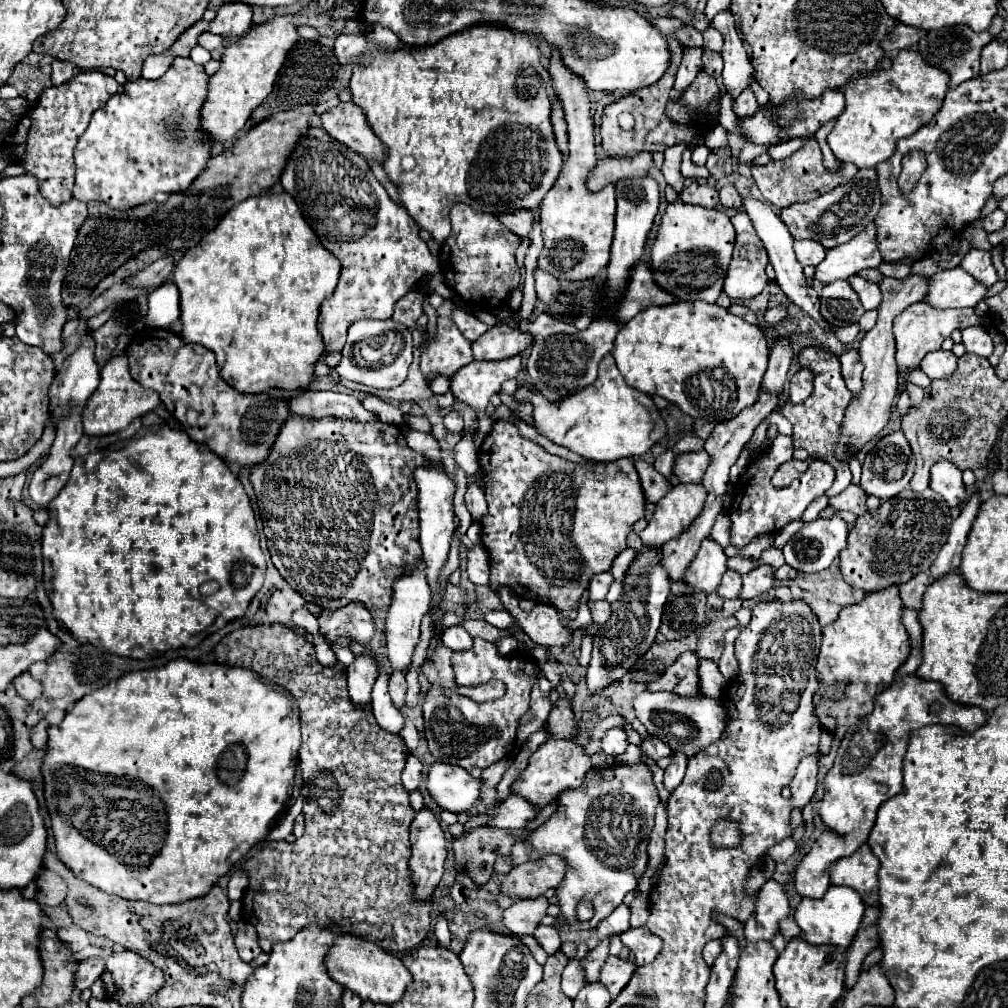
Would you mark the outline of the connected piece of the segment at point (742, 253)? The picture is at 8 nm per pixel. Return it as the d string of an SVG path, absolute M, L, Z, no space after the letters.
M738 212L736 216L732 216L732 224L736 230L736 244L722 292L730 300L750 300L758 296L768 284L764 272L768 264L766 248L754 234L754 226L750 226L750 218L746 218L746 212Z

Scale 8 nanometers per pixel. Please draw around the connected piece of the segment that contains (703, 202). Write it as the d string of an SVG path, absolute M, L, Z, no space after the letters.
M692 182L690 186L686 186L682 190L682 200L690 202L690 204L698 204L704 208L716 208L718 206L718 190L714 186L708 184L700 184L700 182Z

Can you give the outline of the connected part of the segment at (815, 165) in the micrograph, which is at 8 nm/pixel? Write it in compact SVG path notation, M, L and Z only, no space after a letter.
M810 138L798 152L794 152L790 158L786 160L778 160L778 162L770 162L766 166L752 166L752 178L756 182L756 186L760 188L762 196L766 202L770 202L776 208L786 208L794 202L802 202L802 200L814 200L826 192L830 192L832 188L850 182L850 178L854 178L854 174L858 172L856 166L850 164L842 164L844 168L840 172L826 172L822 166L822 150L816 138Z

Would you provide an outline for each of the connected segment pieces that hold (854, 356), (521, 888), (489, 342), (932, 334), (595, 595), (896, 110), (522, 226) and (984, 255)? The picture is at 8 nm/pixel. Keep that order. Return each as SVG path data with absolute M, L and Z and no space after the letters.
M850 348L850 350L846 350L842 356L838 356L838 360L840 360L840 364L842 364L844 382L846 382L846 386L852 390L854 396L862 390L862 370L864 370L864 364L860 362L858 352L860 352L858 348Z
M542 858L538 862L526 862L512 868L500 882L500 892L518 900L534 900L546 890L556 888L566 874L566 862L562 858Z
M508 324L494 326L472 342L474 360L504 360L522 354L532 344L532 340L532 334L520 332Z
M918 302L906 308L902 314L898 314L892 328L896 338L898 372L914 370L928 352L940 350L940 344L952 334L952 330L964 330L968 326L980 326L980 324L982 318L974 310L934 310L932 306L926 306L926 302Z
M608 572L596 574L594 578L590 578L588 598L590 598L590 600L604 600L610 584L612 584L612 574L608 574Z
M902 50L888 70L880 68L850 80L844 86L844 112L836 118L826 138L836 160L852 162L858 168L874 168L878 162L888 160L896 148L896 140L914 134L934 118L948 92L946 82L946 74L926 66L916 50Z
M530 210L504 212L504 214L498 214L496 218L516 236L528 236L528 232L532 228L532 212Z
M970 250L964 260L960 262L960 266L970 274L974 276L980 284L984 286L992 286L998 282L998 274L992 266L992 258L990 258L990 252L984 252L984 250Z

